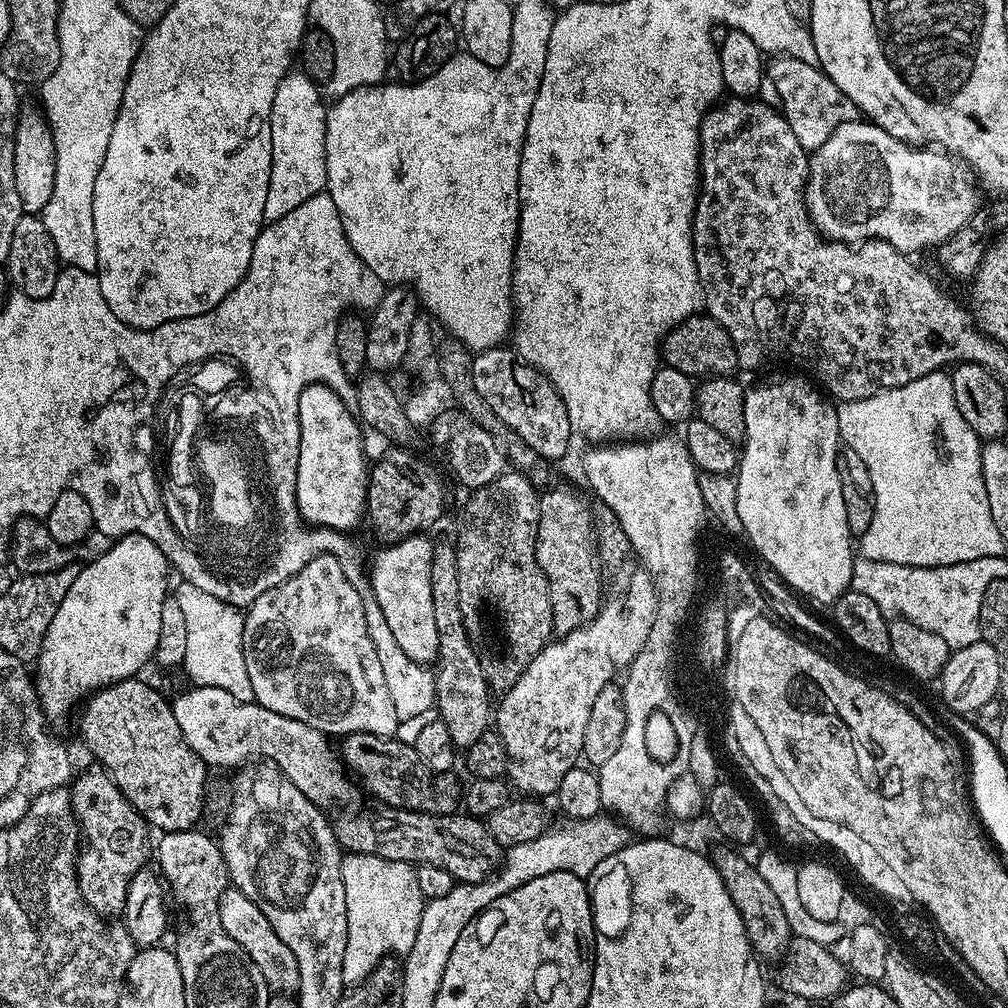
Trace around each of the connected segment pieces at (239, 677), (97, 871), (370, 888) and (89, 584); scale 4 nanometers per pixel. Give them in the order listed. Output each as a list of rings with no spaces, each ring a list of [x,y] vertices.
[[[187,582],[181,583],[180,589],[175,589],[180,607],[186,618],[186,627],[189,632],[186,645],[186,658],[183,671],[188,671],[188,676],[193,685],[205,688],[214,686],[218,690],[226,690],[226,694],[234,694],[242,702],[253,702],[256,699],[254,686],[250,686],[250,674],[246,674],[246,658],[242,646],[242,630],[244,629],[244,612],[232,604],[222,602],[222,598],[214,598],[214,594],[206,594],[206,590],[198,590],[198,586]]]
[[[88,768],[84,773],[77,775],[75,779],[71,781],[70,791],[72,794],[72,810],[76,813],[76,823],[80,825],[80,831],[82,833],[82,847],[79,849],[76,857],[76,877],[78,878],[78,886],[80,887],[80,893],[82,898],[88,903],[90,908],[99,914],[102,918],[116,918],[124,911],[124,903],[126,902],[126,890],[128,889],[128,883],[132,880],[132,875],[135,872],[141,871],[145,867],[144,859],[150,856],[150,848],[148,852],[148,832],[150,833],[149,825],[145,824],[144,819],[138,814],[138,810],[132,805],[127,798],[122,794],[122,790],[118,790],[118,786],[112,781],[112,776],[106,772],[101,771],[100,775],[100,824],[96,824],[96,772],[92,768]]]
[[[345,853],[341,857],[340,869],[346,893],[347,918],[347,940],[342,974],[345,985],[351,986],[363,981],[383,959],[408,954],[411,946],[414,946],[426,901],[421,887],[418,886],[416,869],[411,864],[378,858],[377,855]]]
[[[130,535],[121,536],[115,541],[115,544],[108,553],[103,554],[94,561],[85,563],[79,569],[74,578],[74,583],[70,585],[70,590],[66,590],[66,598],[62,598],[62,606],[58,606],[58,614],[54,614],[54,622],[50,622],[50,630],[46,630],[46,638],[40,647],[40,654],[34,661],[34,683],[36,686],[36,694],[40,701],[40,709],[44,712],[44,719],[48,722],[52,720],[60,720],[63,716],[68,716],[85,698],[92,695],[93,692],[99,692],[101,688],[109,688],[111,684],[117,684],[123,680],[133,679],[156,655],[156,647],[158,646],[158,633],[162,627],[162,602],[170,595],[168,588],[168,572],[170,573],[170,565],[168,560],[162,554],[162,550],[154,542],[150,542],[150,538],[145,536]]]

